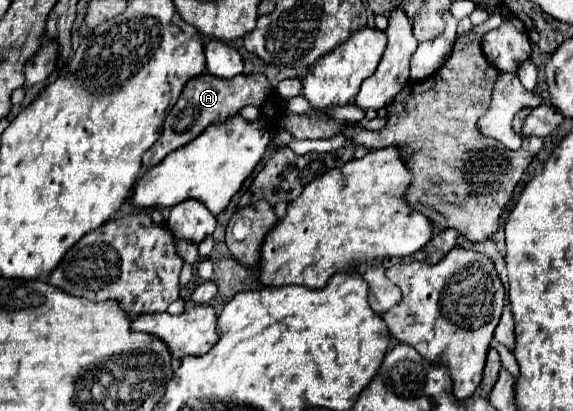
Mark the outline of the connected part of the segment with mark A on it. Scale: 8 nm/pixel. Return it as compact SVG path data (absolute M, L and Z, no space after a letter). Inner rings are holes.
M211 74L193 78L191 82L187 82L177 104L171 108L169 116L165 118L165 128L163 128L161 138L143 154L145 168L159 164L169 152L173 152L173 150L185 146L187 142L191 142L193 138L197 138L207 126L225 122L227 118L239 114L239 110L245 106L261 106L267 100L269 92L271 92L271 84L265 74L251 74L251 76L239 74L231 80L221 80Z

